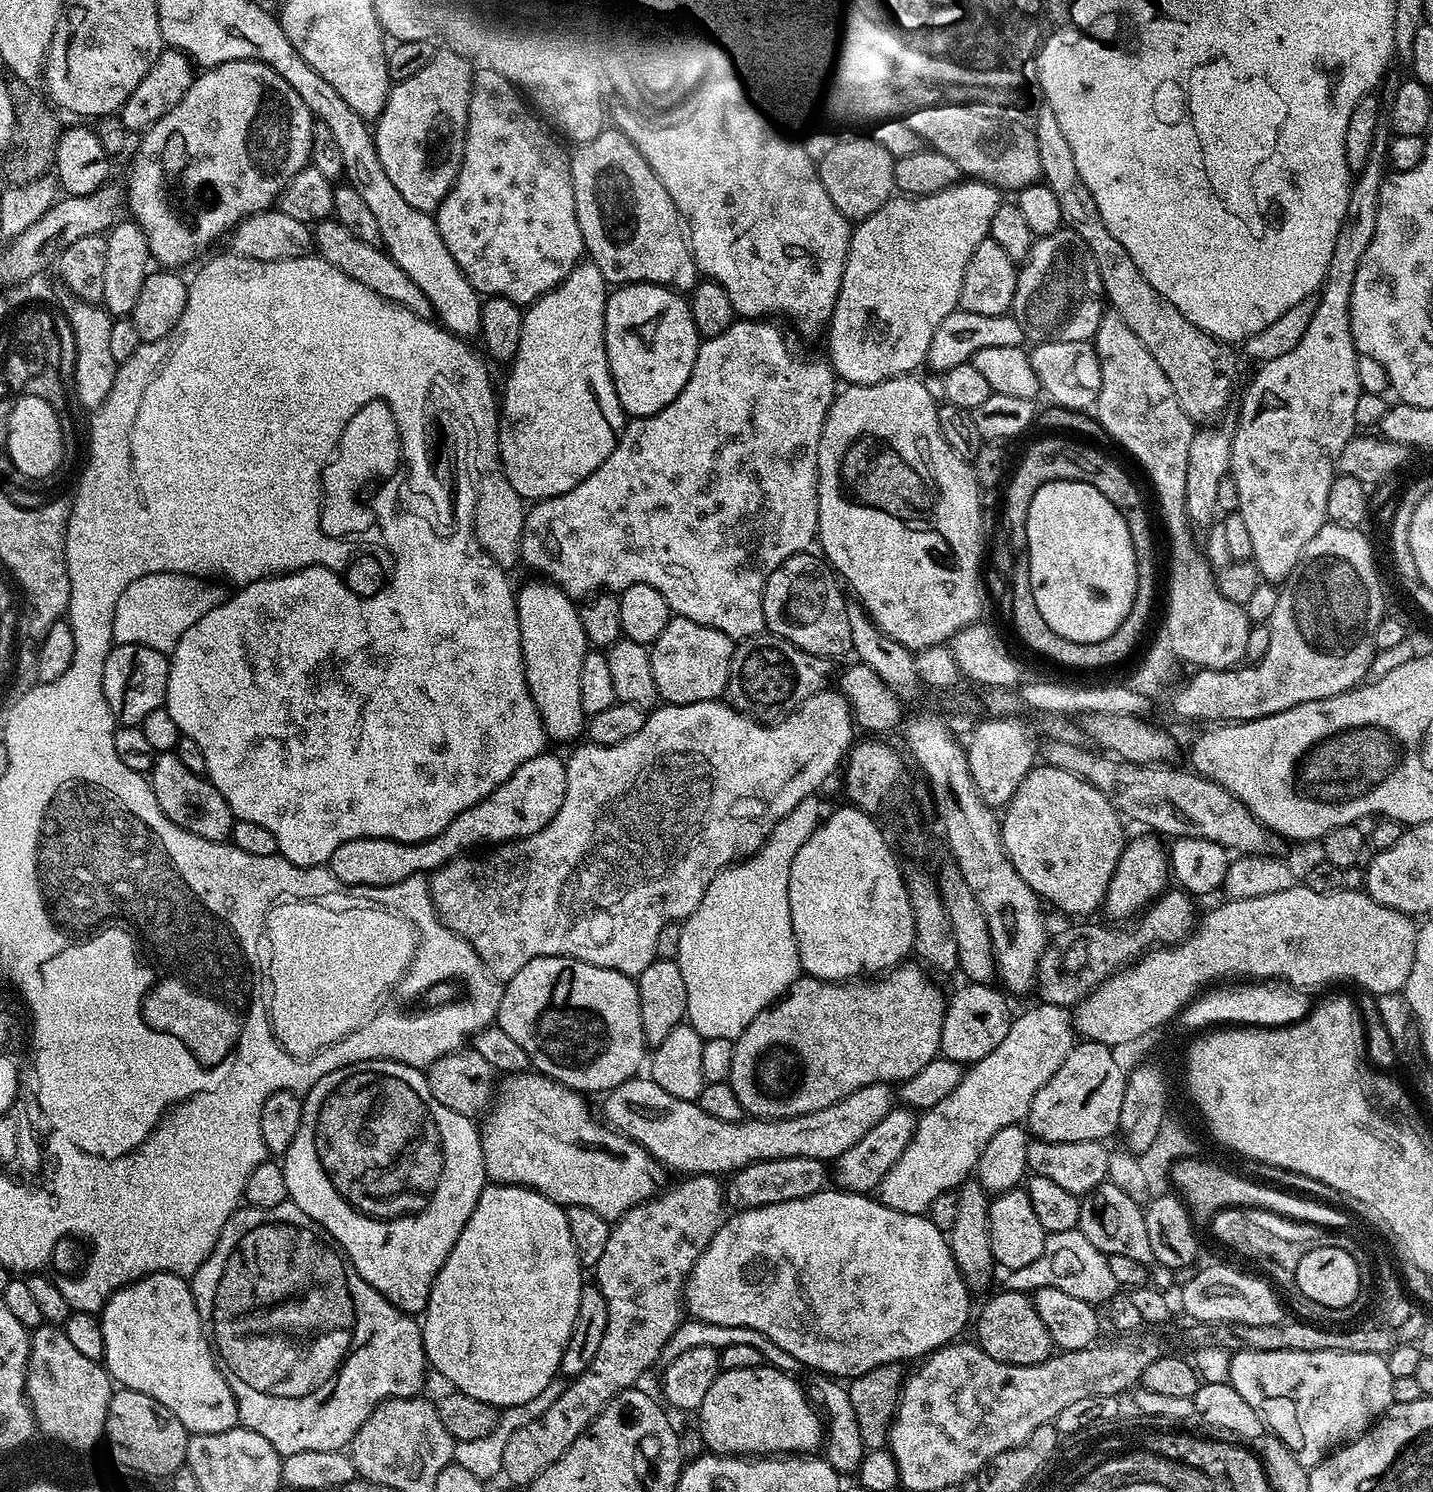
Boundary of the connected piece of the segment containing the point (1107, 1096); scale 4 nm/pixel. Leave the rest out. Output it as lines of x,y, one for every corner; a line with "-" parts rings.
1091,1042
1077,1043
1070,1050
1070,1054
1054,1070
1050,1082
1038,1090
1034,1102
1028,1111
1026,1128
1037,1140
1046,1142
1086,1142
1087,1140
1107,1141
1111,1132
1115,1133
1120,1127
1122,1114
1122,1094
1124,1093
1125,1069
1120,1069
1116,1056
1107,1044
1094,1044

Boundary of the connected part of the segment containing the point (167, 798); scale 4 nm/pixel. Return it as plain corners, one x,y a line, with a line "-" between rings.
175,751
157,755
150,779
154,798
158,798
158,806
162,806
162,814
166,814
170,822
210,842
223,844
231,837
234,817
230,806
226,806
226,798
222,798
222,794
218,794
218,790
204,776
196,776
194,770
182,766

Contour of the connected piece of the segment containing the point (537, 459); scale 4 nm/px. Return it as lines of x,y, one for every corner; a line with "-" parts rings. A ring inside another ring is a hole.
581,262
556,288
541,296
524,312
522,338
516,356
510,361
512,373
504,380
498,396
498,458
504,464
510,486
526,502
549,500
574,490
616,448
618,434
624,431
626,414
618,402
608,369
604,345
604,315
610,285
602,270
591,262

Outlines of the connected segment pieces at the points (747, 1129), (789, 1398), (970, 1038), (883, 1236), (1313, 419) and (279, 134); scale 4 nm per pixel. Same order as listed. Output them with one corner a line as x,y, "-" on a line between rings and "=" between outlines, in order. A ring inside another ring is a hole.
651,1078
640,1079
622,1082
603,1097
603,1119
608,1127
630,1137
635,1144
642,1145
665,1169
673,1168
676,1172
684,1172
680,1174
698,1176
716,1176
720,1172
732,1174
756,1160
774,1158
814,1158
835,1162
839,1156
846,1154
846,1150
850,1150
850,1146
854,1146
854,1142
870,1134
870,1130
874,1130
874,1126
878,1126
878,1122
882,1122
882,1118
886,1118
886,1114
894,1107
893,1089
887,1084
871,1084
862,1086
862,1090
854,1090
854,1094
834,1102
834,1106
826,1106
826,1110
792,1116
789,1120
745,1118
738,1124
727,1124
706,1114
706,1110
702,1110
697,1101
674,1098
674,1094
666,1094
666,1090
662,1090
662,1086
658,1086
=
769,1364
742,1370
722,1370
706,1392
698,1409
700,1434
709,1447
707,1449
716,1454
752,1456
755,1454
808,1454
816,1450
819,1444
821,1447
821,1417
815,1407
811,1408
803,1390
795,1380
793,1375
780,1372
=
964,982
950,996
944,1010
940,1056
961,1066
971,1066
986,1058
986,1054
990,1054
990,1050
994,1050
994,1046
1006,1038
1006,1030
1010,1030
1012,1025
1014,1016
1013,1013
1008,1013
1007,998
1009,999
999,987
992,984
=
828,1186
823,1192
815,1192
801,1200
746,1208
732,1214
729,1220
727,1217
714,1238
710,1238
706,1250
696,1259
696,1265
685,1279
682,1304
689,1317
702,1322
718,1326
742,1326
766,1334
770,1342
778,1342
778,1346
782,1346
782,1350
786,1350
786,1354
790,1354
805,1369
817,1368
820,1372
829,1372
832,1378
853,1378
874,1371
884,1364
895,1365
896,1360
927,1357
936,1349
953,1343
959,1337
956,1335
968,1324
968,1296
970,1289
956,1268
947,1235
927,1215
915,1216
899,1212
863,1192
846,1192
=
1382,122
1375,128
1374,143
1370,150
1368,165
1358,173
1352,185
1350,202
1348,203
1348,213
1342,222
1338,232
1338,242
1334,244
1334,254
1328,267
1328,279
1322,285
1322,291
1319,293
1318,301
1320,305
1312,312
1312,317
1308,320
1308,329
1304,332
1304,337
1297,342
1293,348
1285,350
1281,356
1276,356
1273,360
1268,360
1256,372
1256,377
1248,384
1248,389
1244,392
1244,401
1240,404
1240,417
1236,420
1236,428
1232,432
1232,466
1230,475
1232,481
1238,486
1238,498
1240,507
1238,509
1240,516
1246,521
1246,526
1250,530
1250,539
1252,539
1254,550
1252,551
1252,560
1261,577
1268,582
1283,582
1288,579
1289,574
1296,568
1298,558
1302,558
1302,550
1306,550
1306,542
1322,530
1322,526
1328,520
1328,511
1326,510
1326,498
1330,498
1330,486
1335,482
1338,475
1338,465
1340,455
1346,442
1350,442
1352,437
1357,435
1358,425
1354,418
1354,410
1358,403
1358,398
1362,391
1358,382
1358,366
1356,365
1358,353
1354,346
1354,338
1350,330
1350,294
1354,290
1354,274
1358,274
1358,262
1362,262
1362,254
1366,254
1366,246
1370,246
1374,238
1374,226
1378,226
1378,210
1380,209
1380,191
1382,182
1386,175
1386,165
1388,164
1389,146
1391,144
1391,125
=
239,60
238,62
226,62
225,64
219,64
218,66
214,66
213,68
203,69
193,79
192,85
186,90
186,94
182,94
182,98
174,107
172,107
168,112
162,114
160,118
158,118
158,122
154,122
149,126
147,130
143,132
143,134
139,137
140,145
136,148
136,157
132,160
132,169
128,172
128,184
126,183
126,208
129,212
131,219
135,220
136,225
144,231
144,237
146,238
146,242
148,243
148,250
153,261
157,260
157,265
163,266
168,270
180,270
183,269
183,264
188,264
192,259
195,258
199,252
204,252
208,247
211,246
212,243
215,242
216,239
219,238
220,235
225,232
225,234
231,233
233,228
240,223
240,221
244,220
250,215
254,215
256,212
264,212
268,209
271,209
273,205
277,203
280,199
280,195
284,188
287,186
289,182
291,182
292,176
298,174
299,171
302,171
303,168
307,167
310,164
308,159
308,155
310,154
310,146
312,145
312,126
314,123
314,117
312,115
312,111
305,106
302,102
302,98
298,98
298,94
294,94
294,90
292,87
288,85
286,81
284,81
279,74
275,70
273,70
270,66
266,66
262,62
258,62
257,60

